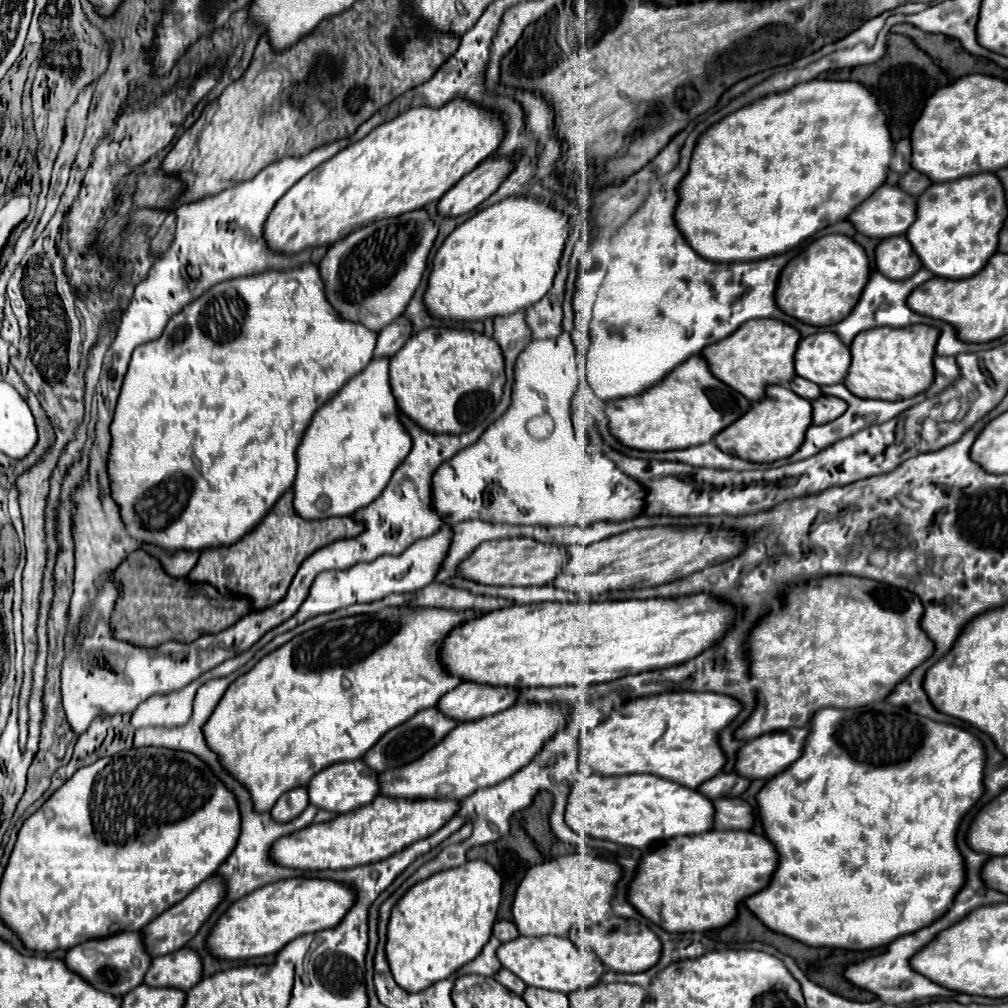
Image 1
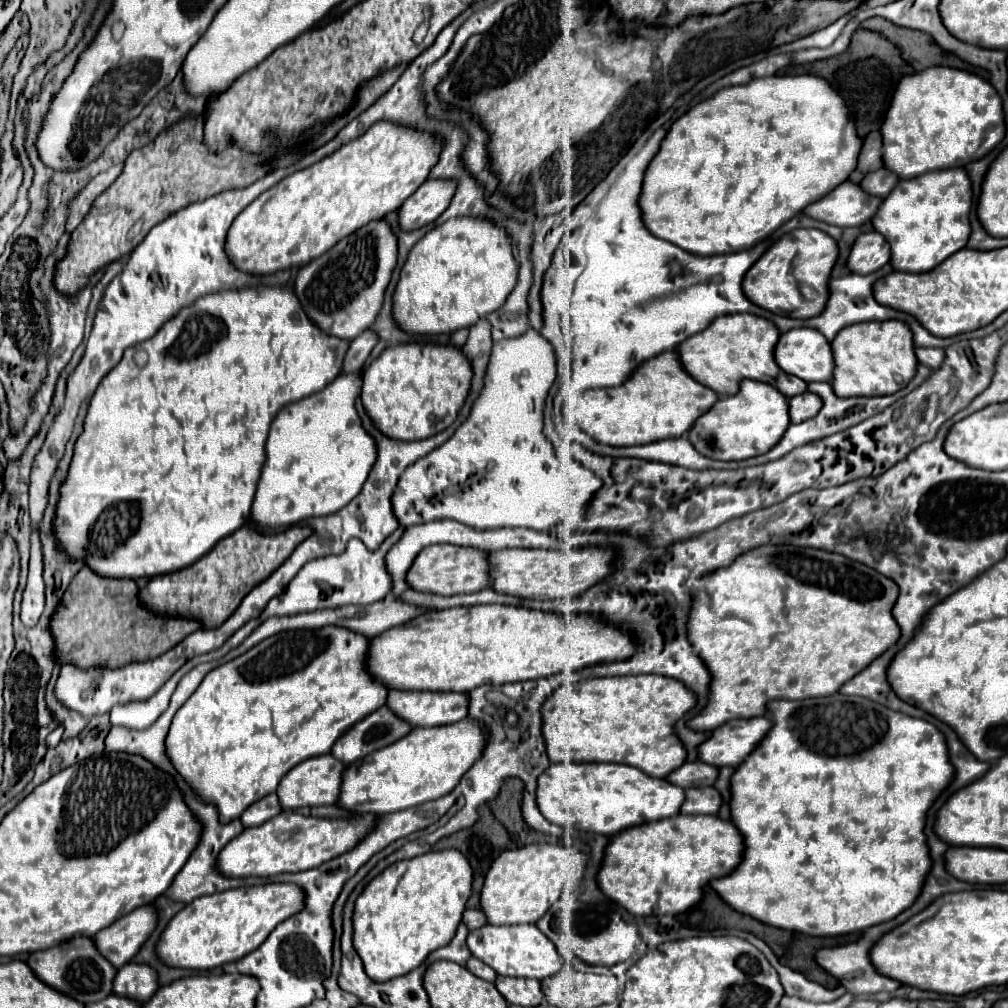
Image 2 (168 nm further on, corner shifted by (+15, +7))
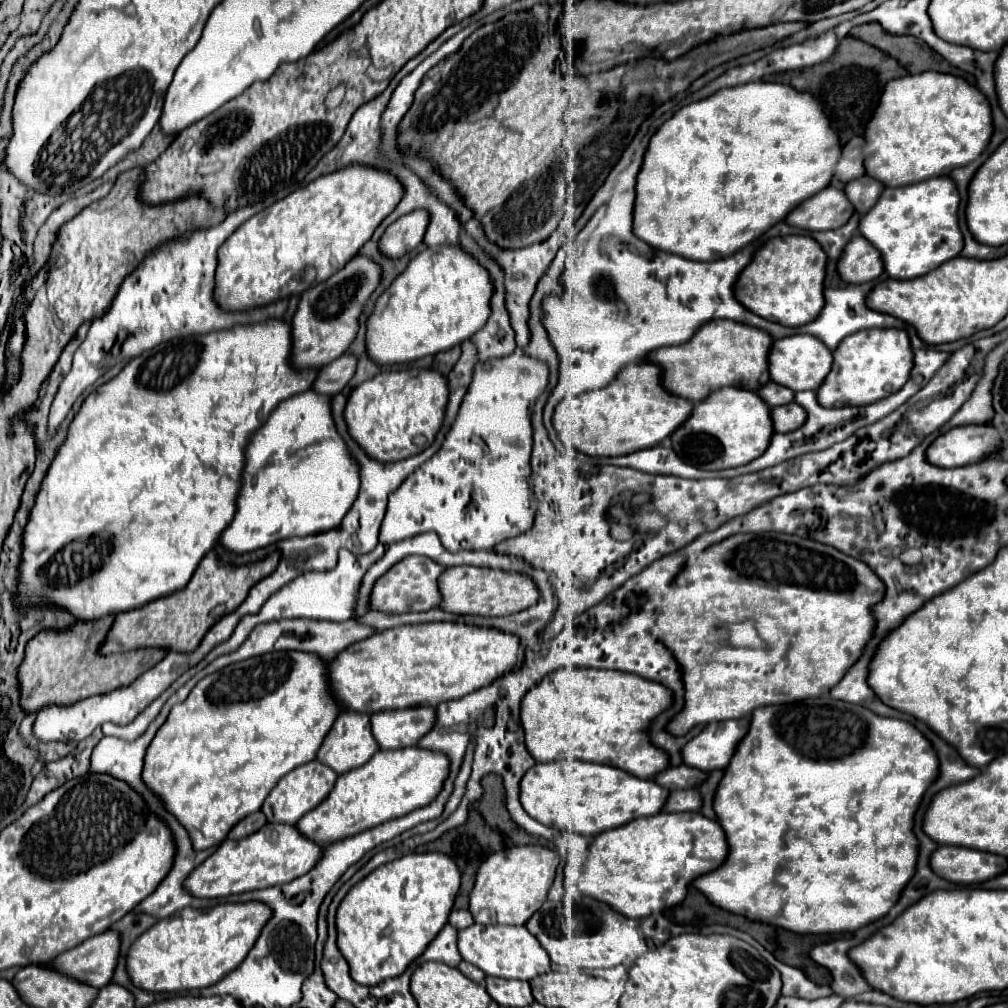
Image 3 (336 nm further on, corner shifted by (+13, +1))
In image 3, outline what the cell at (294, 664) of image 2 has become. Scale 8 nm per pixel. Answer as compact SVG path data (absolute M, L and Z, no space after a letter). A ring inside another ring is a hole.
M279 650L279 652L269 652L269 654L263 654L263 656L255 656L255 658L249 658L249 660L231 664L231 666L227 666L227 668L215 672L215 674L205 676L201 682L197 682L197 686L191 690L191 694L189 694L189 698L185 702L173 706L167 722L159 728L155 740L151 742L151 750L147 750L145 768L143 768L143 780L147 782L147 786L151 790L155 790L163 798L167 810L173 812L179 818L179 822L189 830L195 850L219 846L227 838L229 830L239 820L243 820L247 814L253 814L255 810L261 810L265 798L269 796L269 792L277 786L277 782L285 774L289 774L297 766L303 766L303 764L307 764L307 762L311 762L311 760L317 758L317 752L319 752L325 736L329 734L329 730L335 724L335 720L339 718L339 714L343 714L345 710L347 708L331 694L329 660L319 658L319 654L301 652L301 650Z

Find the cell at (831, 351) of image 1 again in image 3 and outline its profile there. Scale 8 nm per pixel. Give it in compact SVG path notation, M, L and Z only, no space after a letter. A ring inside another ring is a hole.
M793 334L781 340L773 342L773 348L769 352L769 372L771 372L771 380L779 382L781 386L787 386L795 392L799 390L817 390L823 380L827 378L827 374L831 372L831 364L833 364L833 354L827 346L823 346L823 342L819 342L819 338L811 336L811 334Z

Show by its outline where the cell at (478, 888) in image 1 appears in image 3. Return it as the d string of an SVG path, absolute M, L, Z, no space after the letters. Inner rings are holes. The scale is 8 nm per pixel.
M439 852L397 858L355 884L337 910L337 946L349 962L353 980L375 986L403 974L449 922L459 884L455 862Z

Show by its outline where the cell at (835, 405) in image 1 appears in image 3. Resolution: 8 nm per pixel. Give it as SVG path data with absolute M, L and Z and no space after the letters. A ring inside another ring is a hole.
M791 402L787 406L777 406L773 408L773 426L775 426L775 432L791 432L791 430L797 430L799 426L803 426L803 422L807 420L807 412Z

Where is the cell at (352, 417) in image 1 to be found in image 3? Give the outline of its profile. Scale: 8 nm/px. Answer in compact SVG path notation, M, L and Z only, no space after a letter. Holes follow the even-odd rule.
M313 390L287 398L287 402L281 402L275 412L271 412L271 418L263 424L263 430L251 436L251 446L247 446L247 466L243 470L243 486L237 498L237 512L231 526L227 526L227 530L221 534L219 542L225 548L241 554L289 536L319 534L323 530L337 528L357 500L361 486L359 470L361 468L351 450L337 432L331 414L331 398L315 394Z

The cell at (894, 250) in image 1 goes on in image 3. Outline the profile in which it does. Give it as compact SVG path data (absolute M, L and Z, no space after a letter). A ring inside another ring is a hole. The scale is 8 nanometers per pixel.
M855 234L851 242L845 246L841 260L837 264L839 276L845 282L871 282L883 274L883 258L881 252L867 242L861 234Z

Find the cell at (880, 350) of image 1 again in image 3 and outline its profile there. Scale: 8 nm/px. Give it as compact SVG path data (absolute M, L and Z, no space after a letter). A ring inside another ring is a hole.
M861 330L847 336L833 352L833 370L817 390L819 404L825 408L863 406L883 400L903 388L913 370L913 350L905 330Z

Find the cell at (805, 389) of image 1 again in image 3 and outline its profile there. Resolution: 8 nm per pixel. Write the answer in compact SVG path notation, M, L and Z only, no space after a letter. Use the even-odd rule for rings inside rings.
M769 382L767 386L761 386L759 396L767 402L767 406L775 408L775 406L783 406L783 404L793 402L795 392L793 392L793 390L789 390L789 388L785 388L785 386L781 386L781 384Z

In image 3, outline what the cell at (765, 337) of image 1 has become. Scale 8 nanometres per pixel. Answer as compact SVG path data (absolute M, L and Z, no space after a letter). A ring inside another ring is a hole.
M711 320L707 326L699 328L699 334L695 334L691 342L655 350L649 360L663 366L663 386L667 386L673 394L691 400L693 404L699 404L725 386L747 388L753 392L765 386L771 380L767 368L767 352L771 346L771 334L761 328L735 320Z

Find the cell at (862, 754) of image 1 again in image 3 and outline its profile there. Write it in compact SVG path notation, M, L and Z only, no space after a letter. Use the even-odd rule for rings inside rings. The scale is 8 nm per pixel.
M819 696L803 702L755 708L751 716L751 730L747 738L743 738L743 746L739 746L735 758L731 760L731 766L727 766L725 776L719 782L713 806L727 834L731 858L727 858L727 866L723 866L723 870L707 874L707 878L699 878L699 882L695 882L695 888L699 888L715 906L723 910L741 914L749 920L769 922L797 934L845 934L885 918L889 910L899 902L901 892L915 874L919 842L913 834L913 816L921 804L923 794L939 776L939 758L935 746L905 720L877 716L863 706L839 702L829 696Z

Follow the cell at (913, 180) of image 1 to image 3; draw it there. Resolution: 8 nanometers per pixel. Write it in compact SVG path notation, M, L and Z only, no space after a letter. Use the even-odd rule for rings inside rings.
M861 176L857 180L851 180L845 186L845 194L849 202L855 206L859 216L865 216L871 210L871 206L875 206L883 190L885 190L885 184L879 184L879 180L871 176Z

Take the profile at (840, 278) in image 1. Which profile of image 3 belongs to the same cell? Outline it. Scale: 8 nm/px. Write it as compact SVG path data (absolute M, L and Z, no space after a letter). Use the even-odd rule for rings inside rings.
M781 236L767 240L753 256L751 264L739 274L735 284L737 300L757 316L783 326L803 326L813 322L825 306L823 280L827 252L811 236Z

